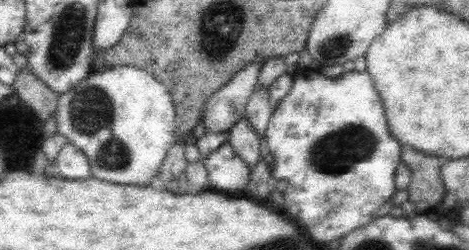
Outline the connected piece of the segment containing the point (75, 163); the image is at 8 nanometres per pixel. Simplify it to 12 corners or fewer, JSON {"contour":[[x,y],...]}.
{"contour":[[67,142],[55,157],[56,176],[92,177],[87,156]]}

